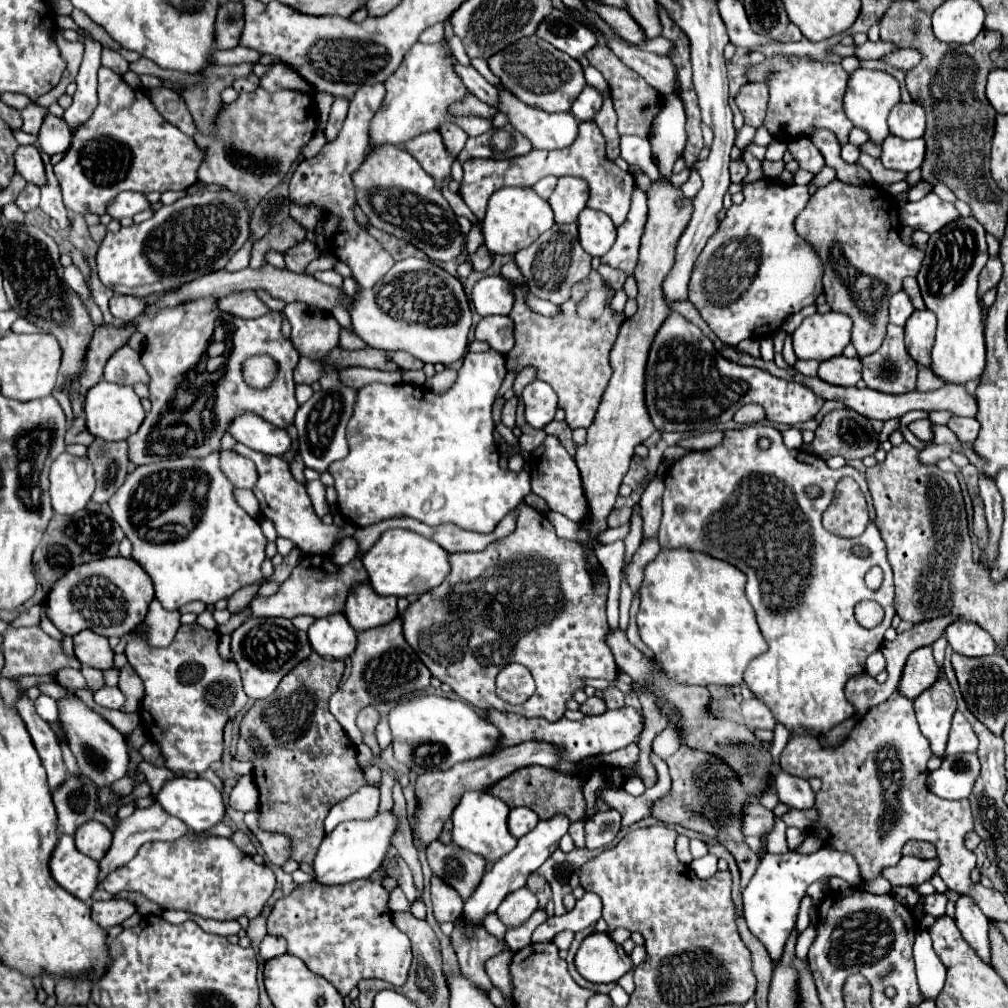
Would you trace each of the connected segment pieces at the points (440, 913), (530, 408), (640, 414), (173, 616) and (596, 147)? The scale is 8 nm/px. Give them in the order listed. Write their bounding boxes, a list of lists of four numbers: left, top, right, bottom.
[[430,876,462,922],[522,380,558,428],[574,176,692,550],[134,600,180,646],[460,122,634,226]]

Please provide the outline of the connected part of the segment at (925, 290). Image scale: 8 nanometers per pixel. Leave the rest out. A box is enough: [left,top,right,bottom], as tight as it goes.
[918,216,988,384]

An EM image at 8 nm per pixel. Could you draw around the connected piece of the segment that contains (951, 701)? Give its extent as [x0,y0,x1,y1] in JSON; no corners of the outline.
[914,636,958,756]

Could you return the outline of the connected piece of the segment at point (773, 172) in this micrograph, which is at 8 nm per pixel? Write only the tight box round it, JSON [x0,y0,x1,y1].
[762,160,786,178]

